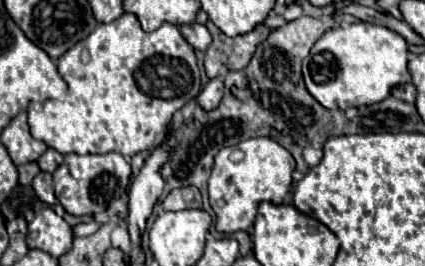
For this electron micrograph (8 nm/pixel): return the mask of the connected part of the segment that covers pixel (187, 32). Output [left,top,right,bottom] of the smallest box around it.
[179,24,211,50]

